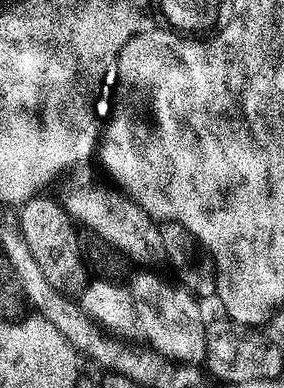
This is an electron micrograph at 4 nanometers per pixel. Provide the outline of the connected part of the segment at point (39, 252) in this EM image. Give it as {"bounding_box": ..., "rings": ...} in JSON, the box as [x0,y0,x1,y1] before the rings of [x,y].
{"bounding_box":[21,196,90,299],"rings":[[[36,196],[21,206],[21,238],[26,241],[28,251],[38,262],[50,285],[64,296],[76,299],[82,295],[90,282],[89,266],[80,244],[80,237],[78,241],[79,230],[75,221],[66,214],[65,204],[58,202],[57,205],[52,198],[46,196]]]}

